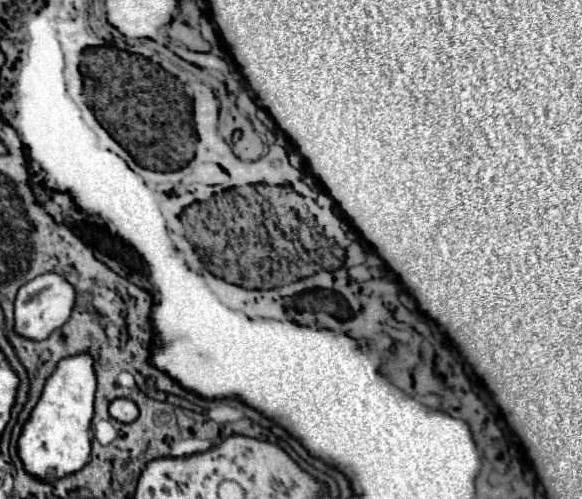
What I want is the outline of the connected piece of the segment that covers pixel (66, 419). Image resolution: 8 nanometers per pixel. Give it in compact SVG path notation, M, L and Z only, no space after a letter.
M74 355L58 363L18 437L18 457L26 473L50 483L80 471L90 461L90 421L94 415L94 393L96 375L90 355Z

